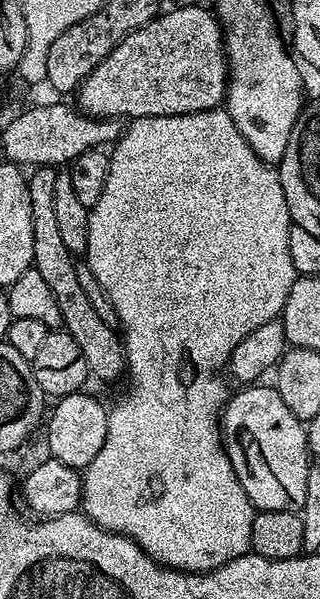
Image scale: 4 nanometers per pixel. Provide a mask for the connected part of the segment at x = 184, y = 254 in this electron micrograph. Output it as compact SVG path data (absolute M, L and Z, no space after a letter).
M224 108L130 120L109 153L109 170L103 195L99 195L99 199L89 210L89 234L83 261L91 267L95 279L99 279L103 291L115 307L117 320L123 330L127 373L128 376L133 376L133 386L129 389L129 397L123 398L117 406L109 409L107 439L103 439L103 451L99 451L99 455L95 455L95 459L91 459L91 463L83 470L80 508L99 528L130 537L162 567L179 569L182 573L202 574L228 566L244 553L250 552L255 510L231 463L223 459L219 405L213 402L213 392L217 389L213 373L227 365L235 347L247 335L251 335L255 327L280 318L287 295L299 276L291 263L291 247L287 247L290 224L289 204L283 195L280 172L270 162L262 161L259 155L255 155Z

